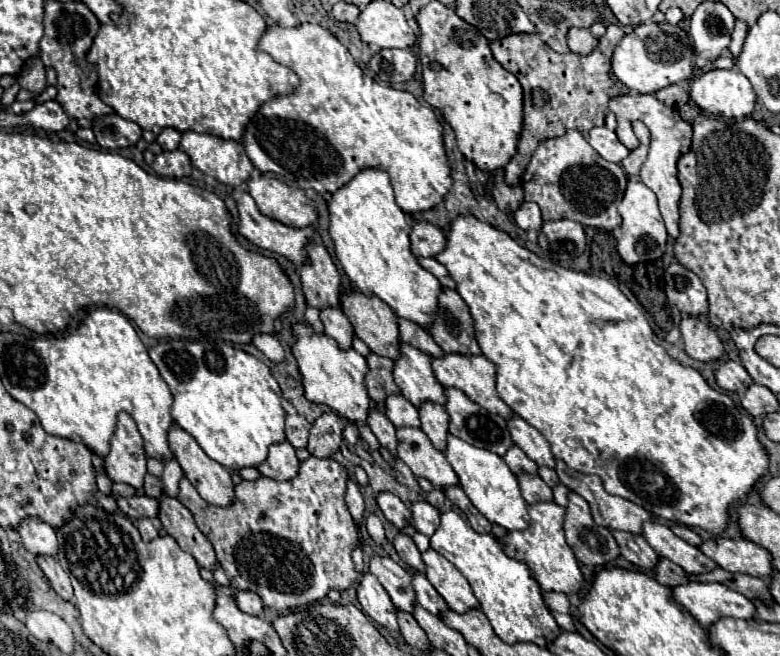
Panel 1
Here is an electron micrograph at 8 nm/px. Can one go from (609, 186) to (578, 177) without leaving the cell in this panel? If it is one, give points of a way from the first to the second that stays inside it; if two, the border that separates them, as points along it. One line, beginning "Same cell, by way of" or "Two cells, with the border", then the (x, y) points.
Same cell, by way of (594, 183)

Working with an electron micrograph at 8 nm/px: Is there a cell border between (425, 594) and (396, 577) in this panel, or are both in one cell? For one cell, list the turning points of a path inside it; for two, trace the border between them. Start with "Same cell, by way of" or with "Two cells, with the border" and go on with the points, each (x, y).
Two cells, with the border (411, 572), (412, 586), (414, 587), (415, 597), (417, 601)

